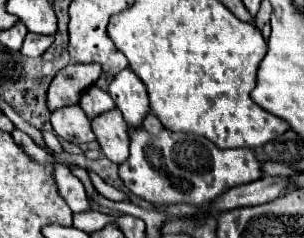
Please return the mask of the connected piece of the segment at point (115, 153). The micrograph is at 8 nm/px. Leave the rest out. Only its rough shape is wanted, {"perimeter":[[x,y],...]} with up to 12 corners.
{"perimeter":[[119,109],[91,121],[103,153],[113,163],[129,157],[127,123]]}

